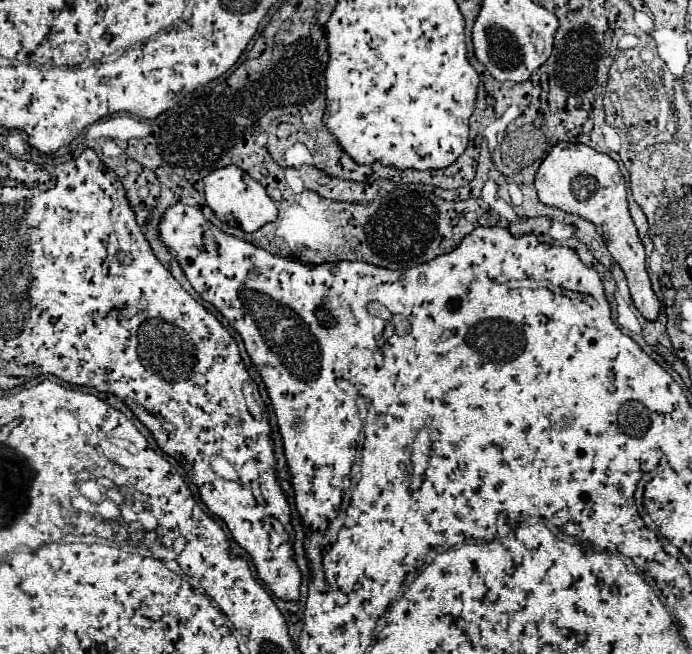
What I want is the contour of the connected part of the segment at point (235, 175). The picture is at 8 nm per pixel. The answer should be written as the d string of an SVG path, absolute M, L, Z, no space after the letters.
M233 164L207 174L203 178L203 184L205 184L205 200L207 200L209 208L223 222L239 224L245 232L255 232L261 226L269 224L277 218L277 208L275 208L273 200L267 196L265 186Z

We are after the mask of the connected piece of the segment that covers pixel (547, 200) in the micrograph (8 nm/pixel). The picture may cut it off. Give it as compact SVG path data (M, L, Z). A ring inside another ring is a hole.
M559 142L541 162L535 174L535 188L543 204L587 218L589 222L597 226L599 234L607 242L611 256L615 258L615 262L621 266L621 270L627 276L635 308L647 320L655 320L659 316L659 300L651 288L649 274L645 268L645 248L637 236L637 228L627 210L625 178L619 170L619 164L611 156L601 154L593 150L591 146L585 146L579 142L577 144Z

